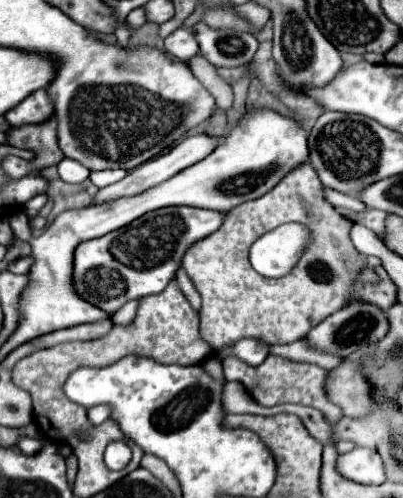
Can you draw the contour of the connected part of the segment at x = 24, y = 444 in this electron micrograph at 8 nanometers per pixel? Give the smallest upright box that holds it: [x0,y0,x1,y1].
[18,437,42,455]

